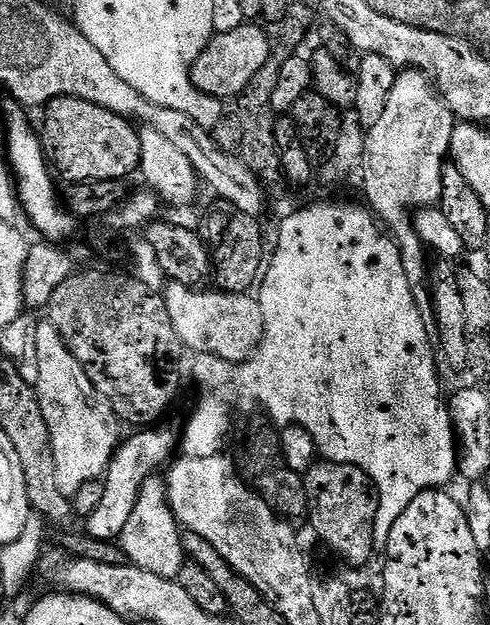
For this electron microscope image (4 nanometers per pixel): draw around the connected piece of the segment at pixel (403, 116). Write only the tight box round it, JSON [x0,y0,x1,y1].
[363,70,457,314]

